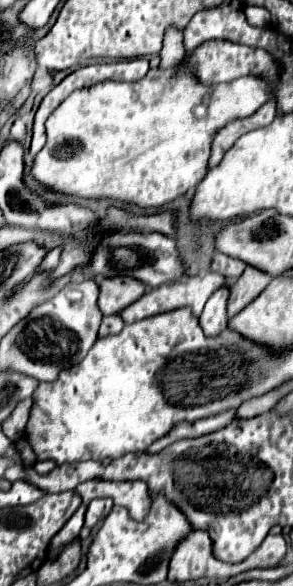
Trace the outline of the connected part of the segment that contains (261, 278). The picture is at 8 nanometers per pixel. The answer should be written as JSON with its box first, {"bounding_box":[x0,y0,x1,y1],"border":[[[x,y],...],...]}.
{"bounding_box":[227,266,271,318],"border":[[[247,266],[245,272],[231,284],[231,294],[227,302],[227,314],[233,318],[239,314],[247,304],[251,304],[271,282],[267,274],[261,274],[261,270],[253,270],[253,266]]]}

